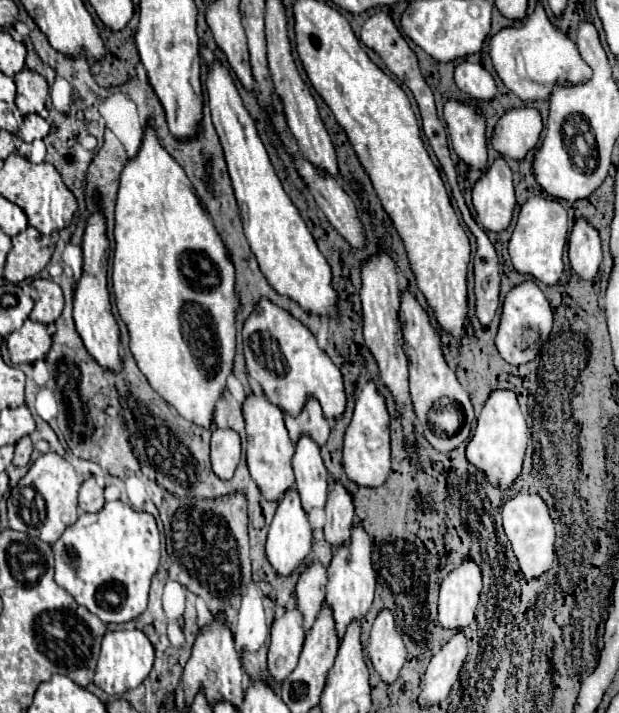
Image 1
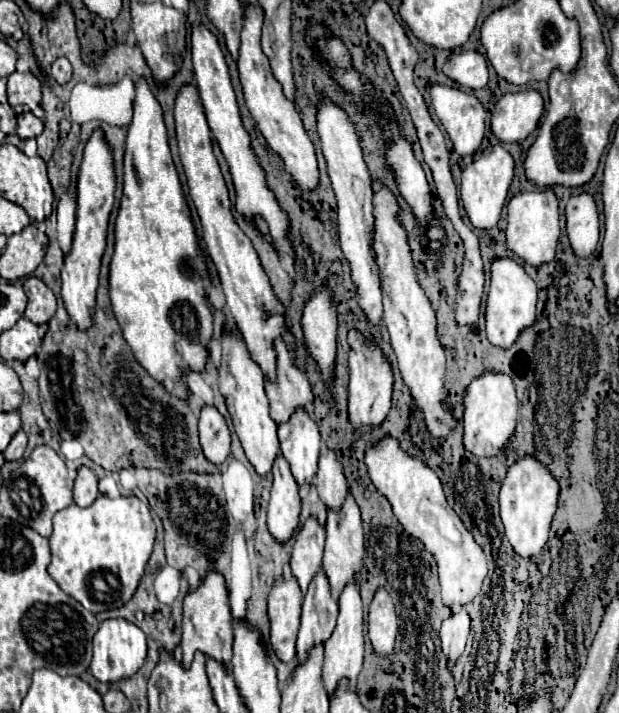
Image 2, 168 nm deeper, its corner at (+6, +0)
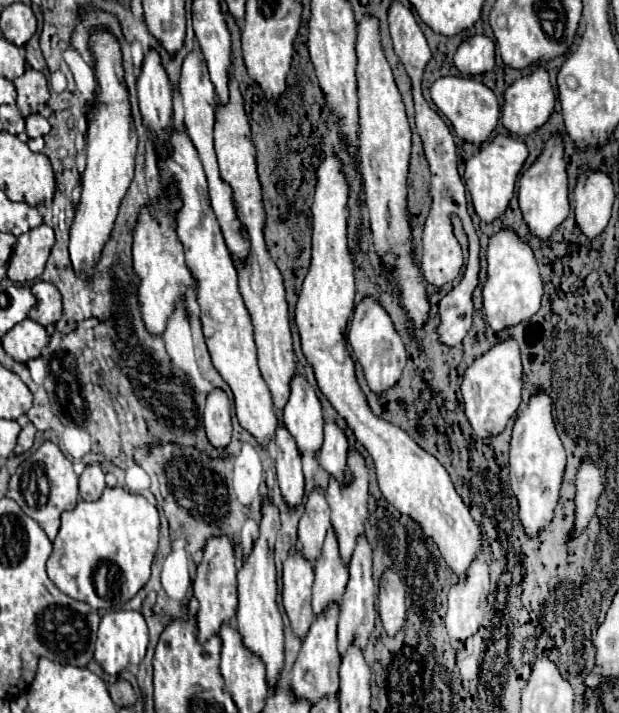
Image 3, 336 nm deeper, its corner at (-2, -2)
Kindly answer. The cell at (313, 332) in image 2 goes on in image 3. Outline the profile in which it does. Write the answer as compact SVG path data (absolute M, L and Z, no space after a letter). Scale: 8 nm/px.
M336 155L326 157L320 167L316 169L316 193L314 193L314 203L312 203L312 261L308 275L302 283L302 293L296 305L296 325L302 337L302 351L306 353L310 365L314 367L316 381L320 391L328 397L332 407L346 419L350 429L354 431L356 439L366 447L370 457L374 459L376 475L378 475L378 485L382 495L404 515L410 515L414 521L420 523L424 533L434 539L438 545L446 565L462 579L468 565L476 559L480 553L480 529L476 527L474 519L470 517L468 507L462 503L460 495L454 491L454 485L450 481L448 471L440 465L436 457L426 453L406 431L400 427L394 427L392 423L378 419L368 401L366 395L362 393L356 373L354 373L354 361L346 349L346 323L348 317L354 309L354 263L348 251L348 235L346 235L346 225L348 225L348 193L350 193L350 183L346 181L342 161Z

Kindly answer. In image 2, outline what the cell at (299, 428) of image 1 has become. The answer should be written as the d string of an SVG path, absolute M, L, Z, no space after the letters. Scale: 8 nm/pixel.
M282 339L276 341L278 351L278 381L266 381L266 395L270 399L270 417L280 425L286 423L298 409L310 409L314 395L306 375L294 365L292 355Z

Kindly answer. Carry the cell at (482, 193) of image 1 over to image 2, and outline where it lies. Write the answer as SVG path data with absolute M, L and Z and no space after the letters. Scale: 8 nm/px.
M492 145L488 149L480 151L474 157L472 165L468 165L462 171L460 197L462 197L462 205L466 209L466 215L474 227L478 227L478 229L496 227L496 223L500 221L506 197L508 197L512 177L514 177L514 159L502 145Z

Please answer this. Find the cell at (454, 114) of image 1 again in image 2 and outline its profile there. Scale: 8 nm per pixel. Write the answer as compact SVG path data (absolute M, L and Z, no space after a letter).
M432 85L430 97L432 97L434 113L440 119L440 123L444 125L444 129L454 145L454 151L460 155L474 155L480 149L484 129L486 129L486 125L484 125L486 111L484 111L482 103L474 95L454 89L454 87L446 87L446 85Z

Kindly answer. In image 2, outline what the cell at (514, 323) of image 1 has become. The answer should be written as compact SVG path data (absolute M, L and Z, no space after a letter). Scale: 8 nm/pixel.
M496 259L492 263L492 281L486 303L486 333L496 347L508 349L516 339L536 323L536 283L526 275L524 267L512 259Z

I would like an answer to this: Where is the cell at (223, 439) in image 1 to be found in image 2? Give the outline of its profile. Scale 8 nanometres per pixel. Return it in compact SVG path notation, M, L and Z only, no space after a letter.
M204 407L200 415L200 445L206 459L214 465L222 465L230 455L230 431L224 417L216 407Z

